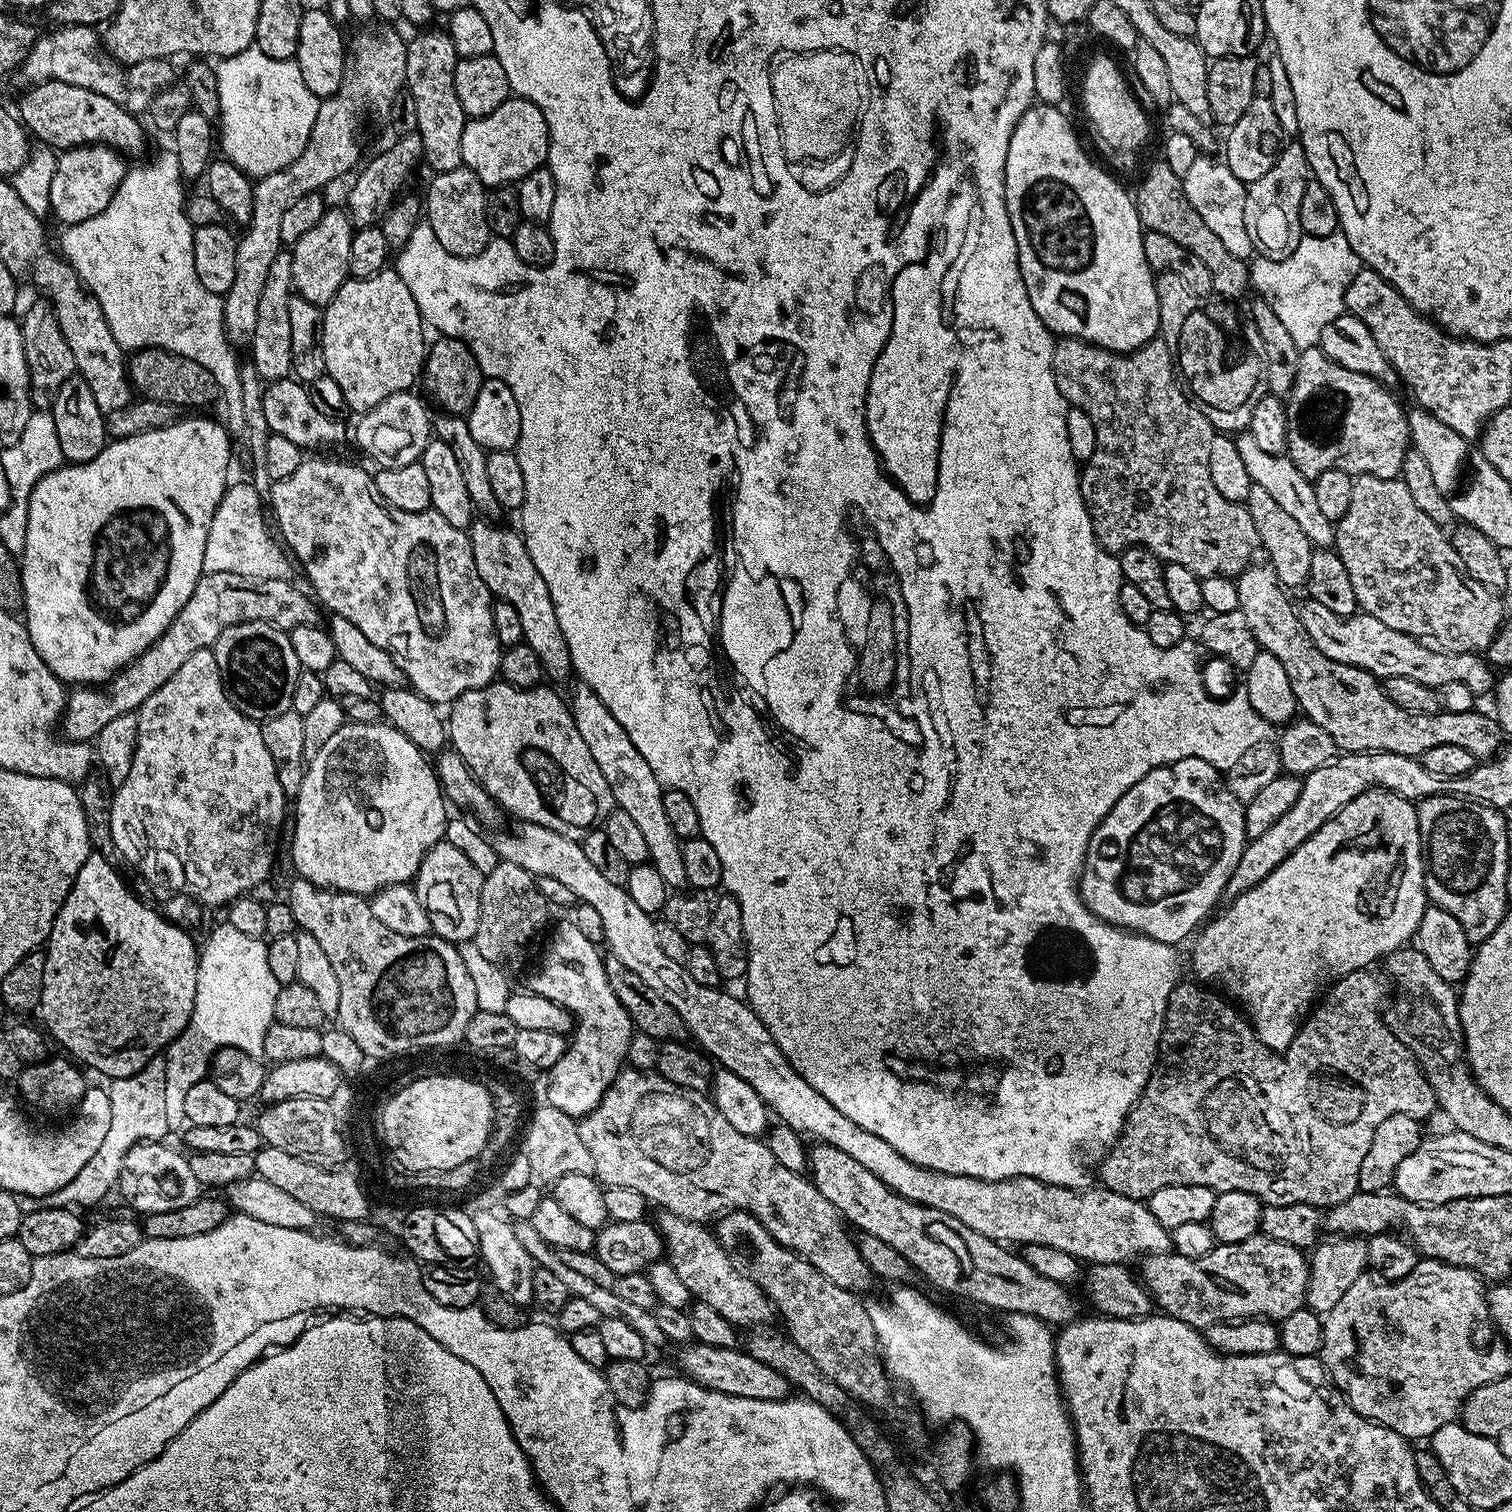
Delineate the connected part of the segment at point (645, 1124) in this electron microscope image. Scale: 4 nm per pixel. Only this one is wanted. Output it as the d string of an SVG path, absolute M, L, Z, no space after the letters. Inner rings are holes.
M625 1067L598 1107L586 1116L579 1117L578 1134L594 1158L594 1175L601 1185L613 1188L622 1186L626 1190L638 1190L645 1201L661 1204L666 1212L673 1212L692 1220L695 1224L715 1221L725 1212L748 1212L757 1216L770 1230L770 1234L791 1252L797 1252L810 1266L814 1266L834 1286L849 1290L861 1290L874 1283L874 1277L862 1254L858 1254L856 1241L846 1227L846 1221L820 1191L812 1185L807 1175L786 1170L774 1154L770 1154L763 1139L738 1134L722 1114L712 1105L703 1092L695 1092L682 1086L674 1086L655 1071L640 1071Z

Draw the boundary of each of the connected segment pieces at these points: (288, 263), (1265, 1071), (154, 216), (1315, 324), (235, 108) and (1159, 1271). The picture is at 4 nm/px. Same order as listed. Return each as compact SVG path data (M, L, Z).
M282 250L274 258L270 270L266 273L266 282L262 289L262 299L258 302L258 323L250 345L250 363L257 368L257 374L264 382L283 380L292 370L292 351L290 350L290 298L294 294L292 286L292 253Z
M1361 970L1346 974L1341 980L1335 981L1301 1024L1296 1043L1290 1045L1285 1052L1269 1050L1255 1036L1251 1023L1223 995L1196 982L1177 982L1168 999L1168 1009L1164 1015L1164 1034L1159 1046L1158 1063L1153 1068L1142 1094L1137 1098L1136 1105L1129 1110L1128 1116L1124 1119L1124 1131L1120 1139L1112 1145L1107 1156L1099 1161L1098 1166L1103 1170L1101 1178L1098 1178L1099 1183L1126 1198L1143 1201L1147 1201L1148 1196L1154 1194L1154 1190L1162 1190L1162 1186L1206 1186L1214 1193L1246 1190L1246 1194L1254 1194L1265 1206L1309 1204L1327 1210L1338 1202L1346 1202L1346 1198L1350 1198L1360 1187L1358 1170L1362 1170L1362 1158L1366 1158L1370 1150L1370 1138L1374 1138L1374 1130L1378 1130L1378 1126L1382 1126L1382 1122L1386 1122L1390 1114L1406 1114L1424 1122L1427 1121L1427 1116L1432 1111L1435 1113L1438 1108L1436 1095L1424 1076L1424 1071L1420 1069L1420 1063L1416 1061L1410 1049L1398 1042L1396 1035L1384 1022L1382 1005L1385 1003L1385 981L1381 980L1372 970Z
M173 150L158 153L149 164L140 164L137 168L135 166L129 167L128 172L124 175L124 180L120 183L120 191L110 198L108 205L97 216L92 216L89 220L83 220L77 224L67 225L63 229L64 237L60 240L61 249L59 248L59 251L62 253L63 259L71 264L73 270L80 275L80 283L91 292L95 300L102 306L102 310L106 314L106 322L121 348L125 350L161 348L167 352L190 358L194 362L198 362L198 366L206 366L206 370L210 370L210 374L216 379L216 387L221 402L223 400L222 414L220 414L221 421L229 439L238 442L245 439L247 434L244 405L242 403L242 382L239 380L242 360L236 357L237 349L229 344L228 335L224 332L223 299L215 296L210 290L206 290L206 286L202 286L202 282L198 282L198 274L194 270L194 238L192 237L194 227L189 222L185 212L186 193L184 194L184 187L186 187L186 181L179 170L178 154Z
M1343 233L1301 235L1297 249L1286 259L1255 257L1249 267L1249 279L1281 319L1294 344L1303 350L1315 347L1326 326L1345 313L1347 288L1361 269L1360 259Z
M253 46L223 57L215 69L221 99L218 148L224 151L223 159L238 166L250 178L269 176L297 160L312 137L321 97L310 94L295 59L270 58Z
M1257 1234L1250 1238L1246 1238L1246 1242L1238 1242L1237 1244L1217 1244L1215 1248L1210 1250L1210 1254L1202 1254L1202 1258L1186 1258L1185 1256L1179 1256L1178 1253L1171 1250L1159 1252L1153 1256L1143 1257L1143 1259L1139 1261L1140 1272L1138 1268L1138 1276L1144 1287L1148 1289L1148 1292L1152 1296L1153 1305L1155 1305L1163 1315L1173 1316L1174 1318L1178 1318L1178 1322L1188 1324L1191 1328L1197 1330L1203 1330L1218 1323L1229 1323L1242 1320L1270 1320L1273 1322L1285 1320L1288 1315L1294 1314L1294 1310L1305 1307L1306 1301L1304 1295L1308 1289L1309 1263L1309 1257L1305 1255L1301 1249L1295 1248L1294 1246L1286 1246L1286 1242L1274 1242L1274 1238L1270 1238L1263 1234Z

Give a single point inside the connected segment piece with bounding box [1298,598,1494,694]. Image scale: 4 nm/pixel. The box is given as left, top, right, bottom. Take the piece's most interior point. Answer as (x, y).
(1360, 640)

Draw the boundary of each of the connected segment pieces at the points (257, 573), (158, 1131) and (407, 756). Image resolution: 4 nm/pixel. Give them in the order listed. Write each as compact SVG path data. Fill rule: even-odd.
M251 482L229 483L224 489L224 497L214 514L210 534L206 538L205 573L242 574L255 580L282 580L289 575L289 557L278 543L277 537L268 533L268 528L264 525L264 512L260 507L262 501Z
M159 1056L134 1076L117 1077L111 1081L108 1088L108 1097L111 1100L110 1129L105 1141L102 1142L101 1149L90 1158L90 1162L86 1162L74 1182L68 1183L60 1192L42 1197L19 1197L19 1208L23 1215L36 1213L42 1209L69 1206L83 1208L82 1206L100 1203L119 1185L122 1166L130 1149L135 1148L139 1143L163 1141L166 1138L164 1136L169 1135L171 1128L166 1105L167 1065L167 1057Z
M345 722L342 730L338 730L338 734L334 734L334 738L330 738L330 742L326 742L326 746L322 746L322 750L318 750L318 754L307 761L302 778L302 790L295 796L294 804L296 804L296 829L292 832L292 845L290 845L291 867L297 868L300 871L297 873L311 884L315 884L317 888L330 888L333 892L349 892L365 898L395 884L415 881L416 871L420 868L426 853L444 839L444 831L450 819L444 789L440 786L440 779L436 777L436 769L430 763L429 757L421 752L418 746L414 746L414 742L406 738L406 734L402 734L388 722L377 724Z

